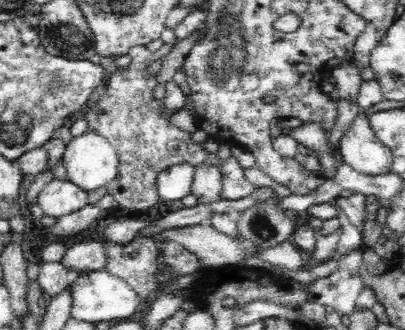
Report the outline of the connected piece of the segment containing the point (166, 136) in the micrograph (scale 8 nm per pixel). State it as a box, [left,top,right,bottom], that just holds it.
[84,45,223,212]

